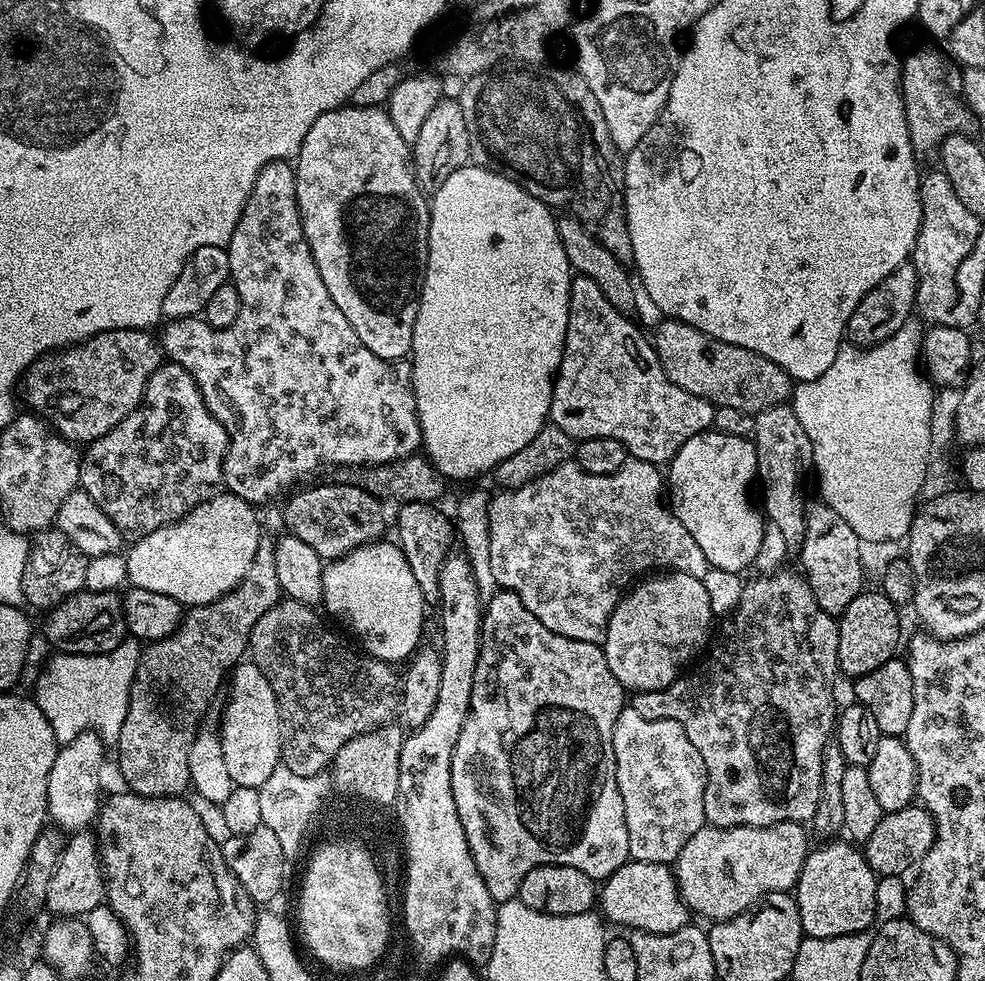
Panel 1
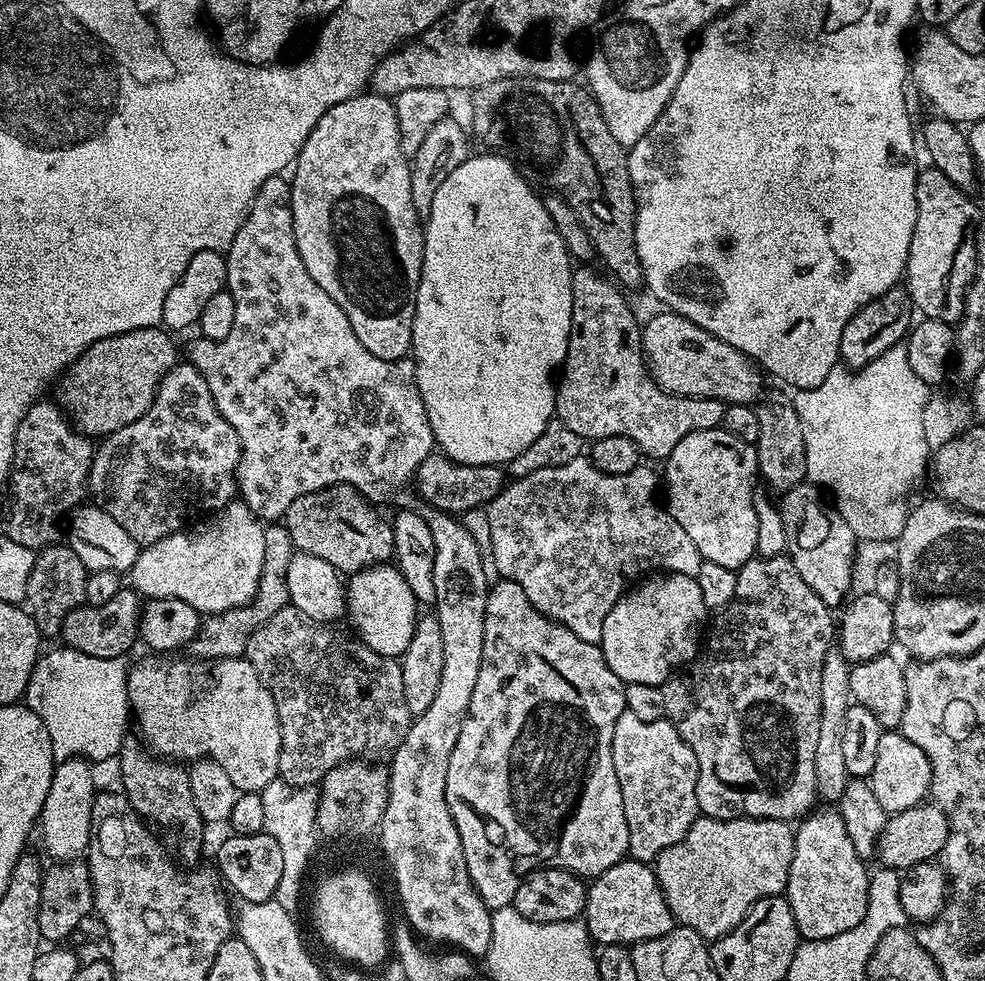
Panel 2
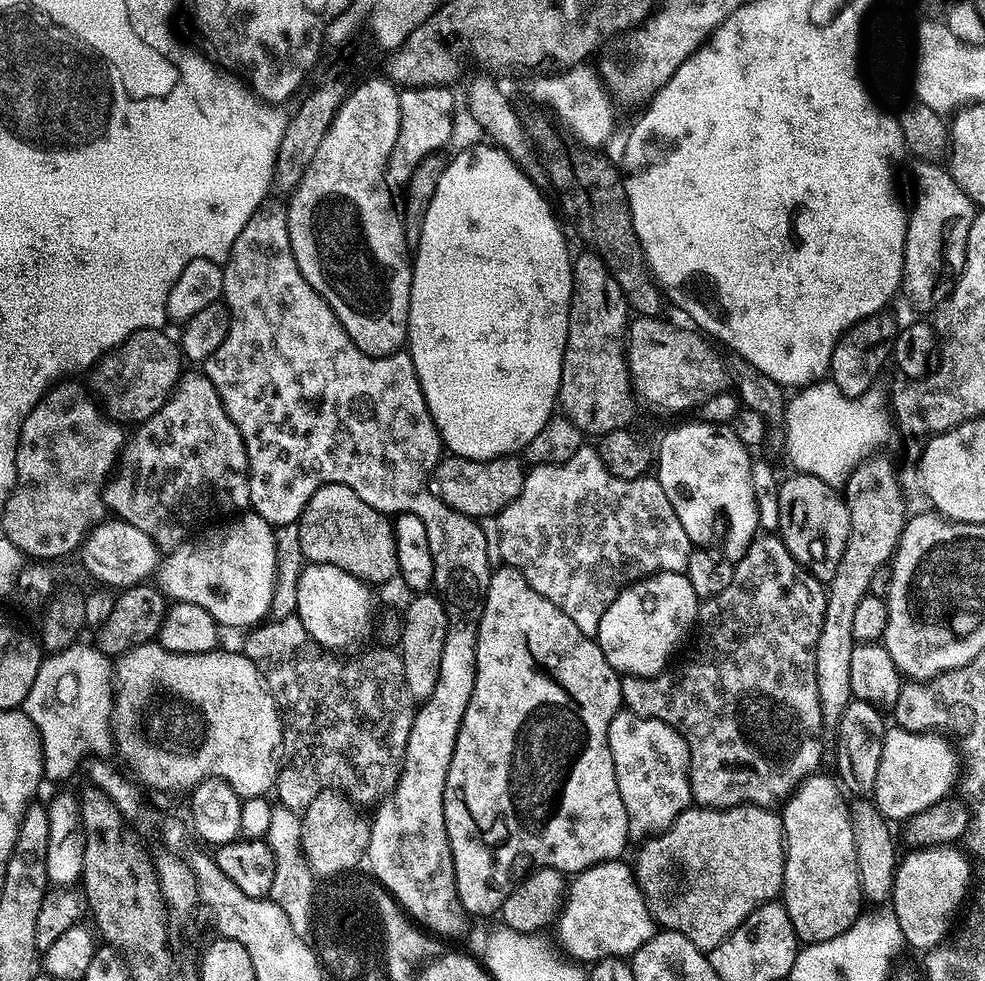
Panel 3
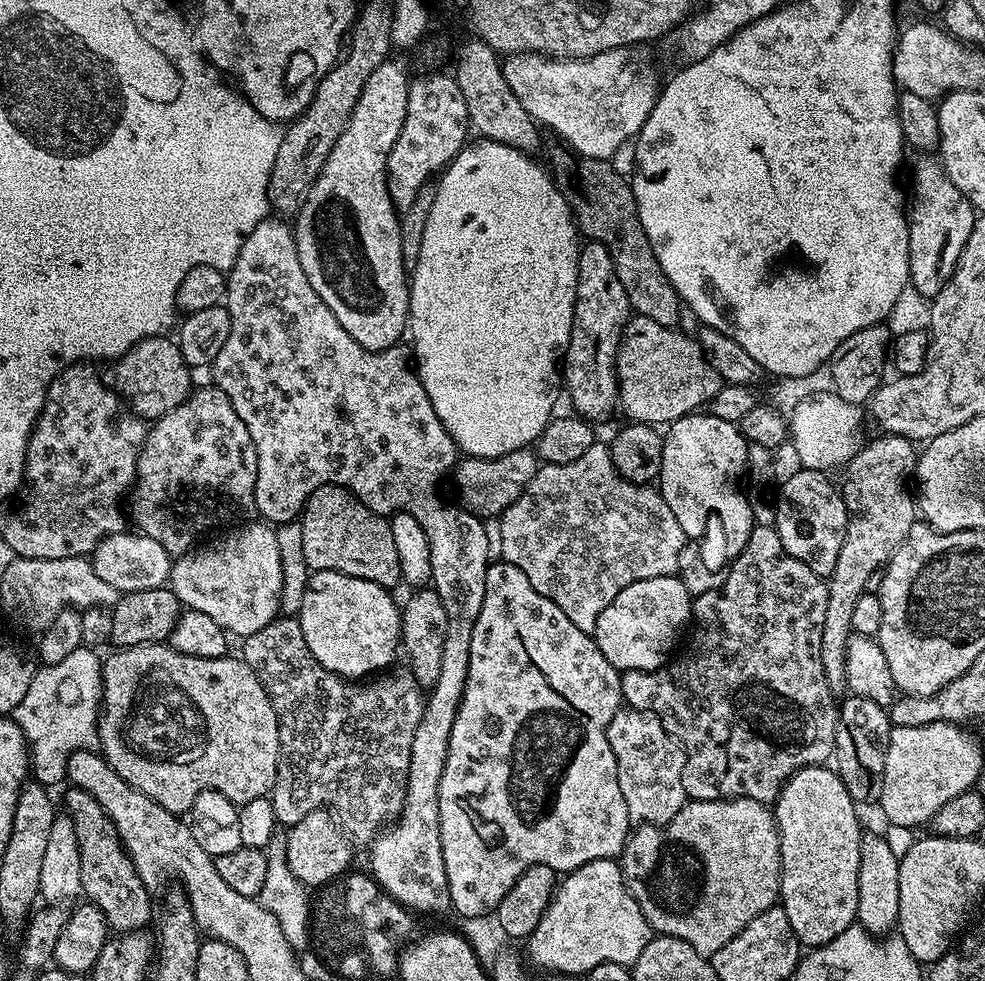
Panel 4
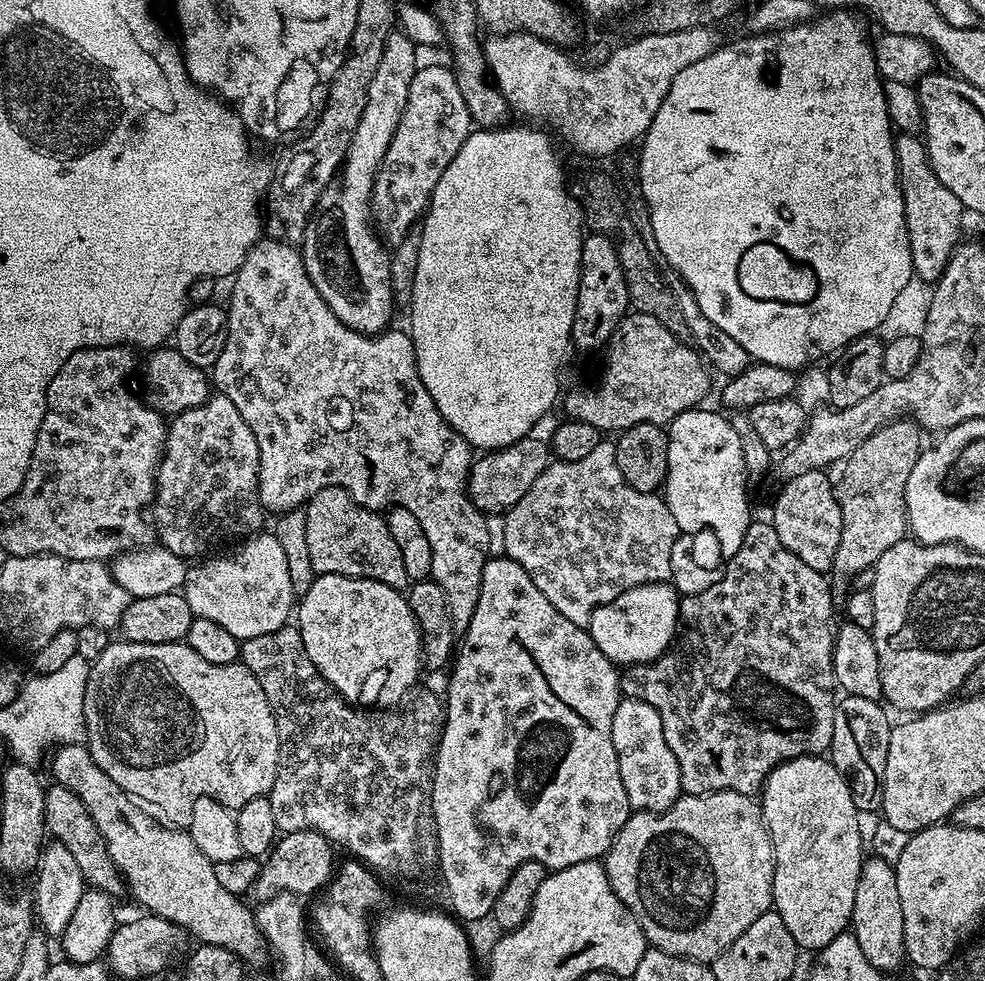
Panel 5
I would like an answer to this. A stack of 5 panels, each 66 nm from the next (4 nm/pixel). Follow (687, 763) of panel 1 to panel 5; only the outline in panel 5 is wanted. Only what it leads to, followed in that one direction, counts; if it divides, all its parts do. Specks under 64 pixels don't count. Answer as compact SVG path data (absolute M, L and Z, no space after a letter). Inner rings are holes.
M621 699L618 710L614 710L612 745L618 754L618 766L622 774L622 786L626 786L629 809L637 812L665 812L671 804L680 799L682 789L680 787L678 758L674 758L674 750L670 750L670 746L666 746L662 718L658 718L658 710L654 710L654 706L641 700Z

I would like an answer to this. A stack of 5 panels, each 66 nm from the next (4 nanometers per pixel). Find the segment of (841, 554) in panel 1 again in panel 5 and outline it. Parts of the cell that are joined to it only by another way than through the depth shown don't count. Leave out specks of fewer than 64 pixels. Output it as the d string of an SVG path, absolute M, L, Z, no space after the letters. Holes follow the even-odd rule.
M824 470L798 474L785 479L784 489L776 496L776 505L772 508L770 523L782 538L782 546L790 550L810 570L828 574L832 572L834 554L838 550L838 542L842 538L842 511L839 509L834 480Z

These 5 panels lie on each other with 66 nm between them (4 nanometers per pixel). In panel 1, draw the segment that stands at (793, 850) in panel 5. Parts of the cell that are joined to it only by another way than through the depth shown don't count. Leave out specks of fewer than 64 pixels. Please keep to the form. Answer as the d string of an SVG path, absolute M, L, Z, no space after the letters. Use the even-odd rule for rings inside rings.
M824 842L821 848L813 847L796 880L794 895L805 937L834 938L866 932L873 927L872 920L877 919L876 873L866 862L863 851L855 852L848 842L836 843L840 842Z

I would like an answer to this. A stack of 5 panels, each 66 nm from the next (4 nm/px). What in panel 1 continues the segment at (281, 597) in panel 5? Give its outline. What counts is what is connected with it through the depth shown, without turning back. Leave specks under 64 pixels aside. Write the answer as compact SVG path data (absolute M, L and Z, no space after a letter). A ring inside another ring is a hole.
M229 492L219 493L213 499L191 508L182 519L165 524L133 543L136 545L124 556L127 583L134 588L152 590L154 594L166 594L185 606L212 604L215 600L221 600L243 582L250 570L250 562L254 562L254 554L258 554L262 529L256 512L253 505Z

